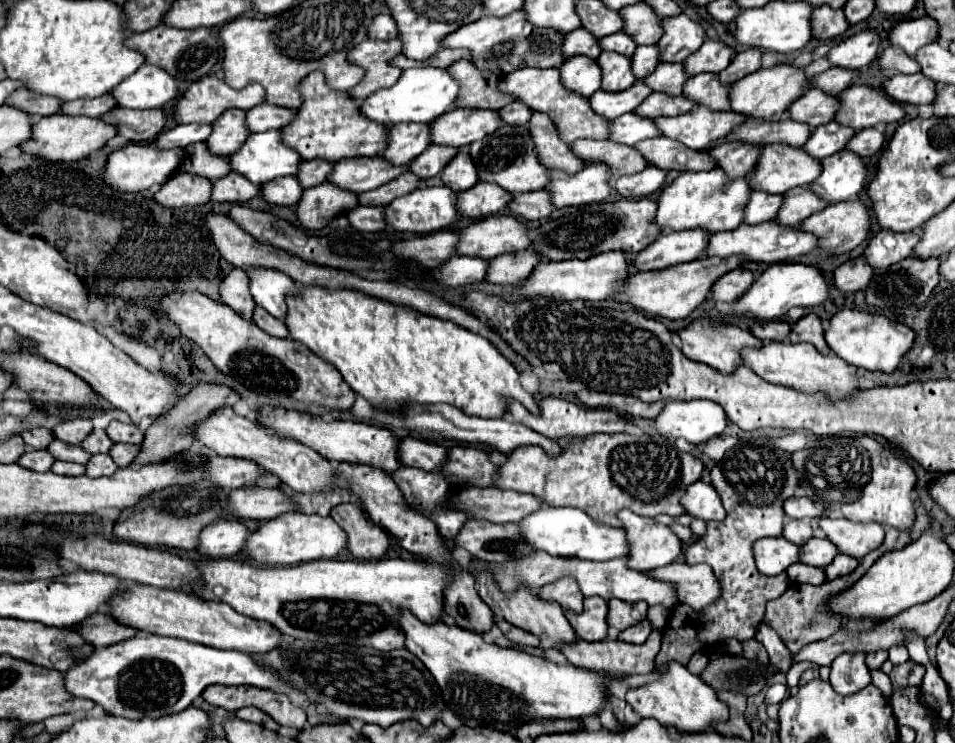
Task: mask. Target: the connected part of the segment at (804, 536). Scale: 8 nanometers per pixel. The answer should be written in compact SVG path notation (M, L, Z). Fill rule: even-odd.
M788 520L788 522L784 524L782 536L784 536L788 542L792 542L792 544L802 546L806 540L812 538L812 528L810 528L810 524L808 524L806 520Z

